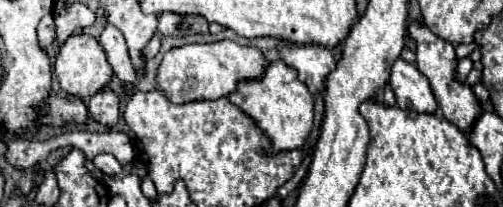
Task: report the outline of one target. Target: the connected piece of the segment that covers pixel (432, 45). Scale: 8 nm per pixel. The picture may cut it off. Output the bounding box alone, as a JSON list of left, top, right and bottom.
[407,24,481,132]

